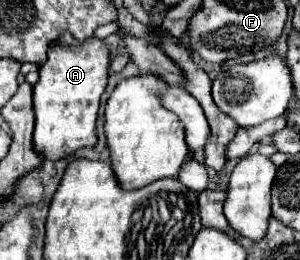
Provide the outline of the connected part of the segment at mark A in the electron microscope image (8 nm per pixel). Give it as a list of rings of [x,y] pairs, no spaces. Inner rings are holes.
[[[64,35],[50,45],[48,61],[40,67],[40,79],[34,85],[34,151],[44,159],[64,159],[82,147],[96,145],[96,117],[100,97],[108,85],[110,55],[106,43],[90,37],[78,43],[74,37]]]

